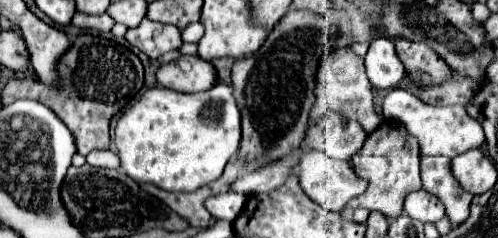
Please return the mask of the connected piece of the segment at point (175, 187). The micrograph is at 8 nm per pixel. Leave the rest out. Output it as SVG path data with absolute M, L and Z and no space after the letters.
M216 84L214 88L196 94L182 94L164 86L150 88L120 116L116 124L116 148L122 170L136 182L148 182L168 192L194 192L200 186L218 180L226 162L240 146L240 136L240 110L236 106L232 86L228 84Z

